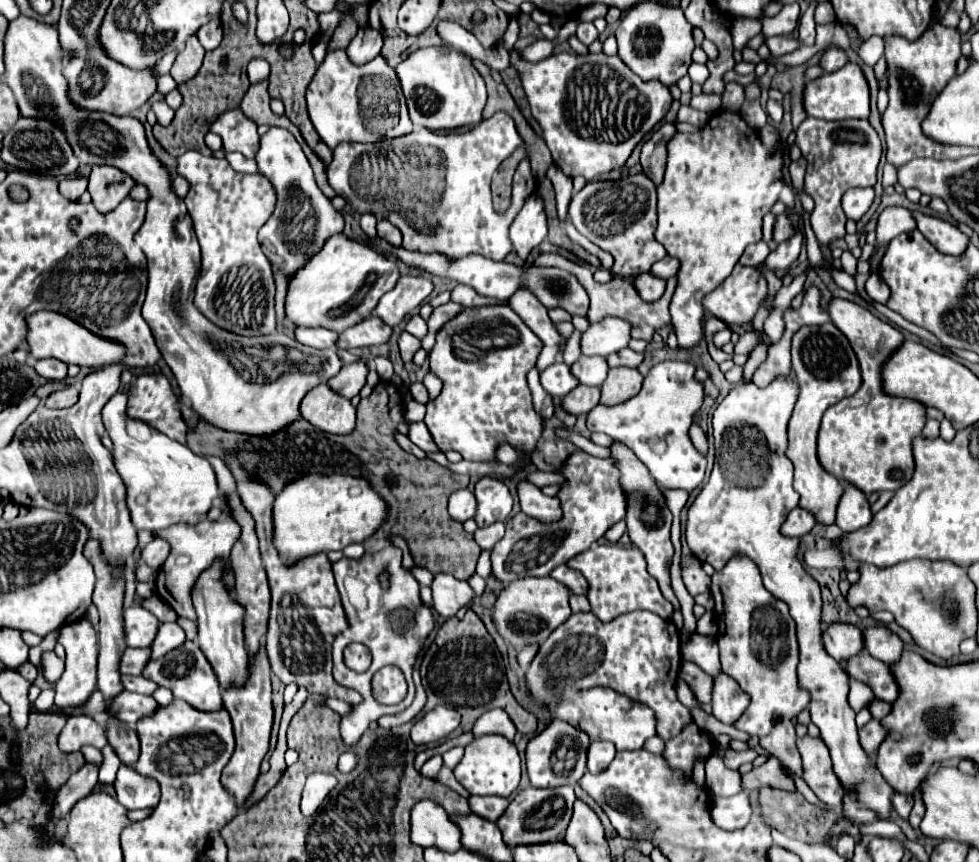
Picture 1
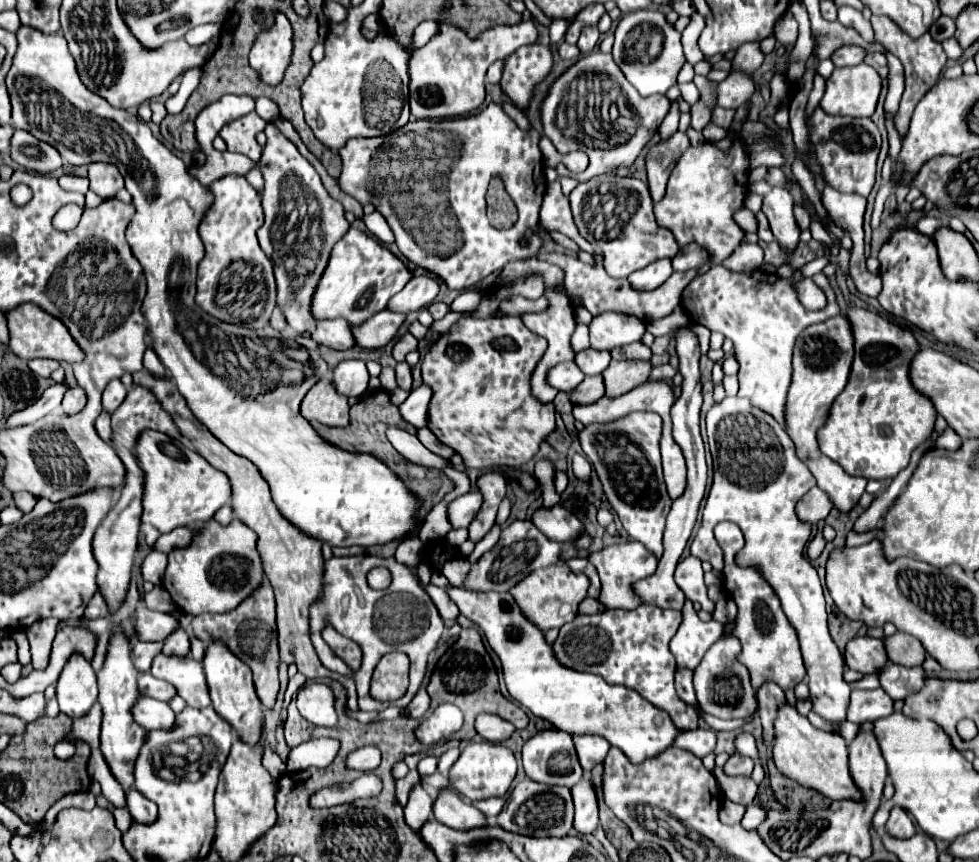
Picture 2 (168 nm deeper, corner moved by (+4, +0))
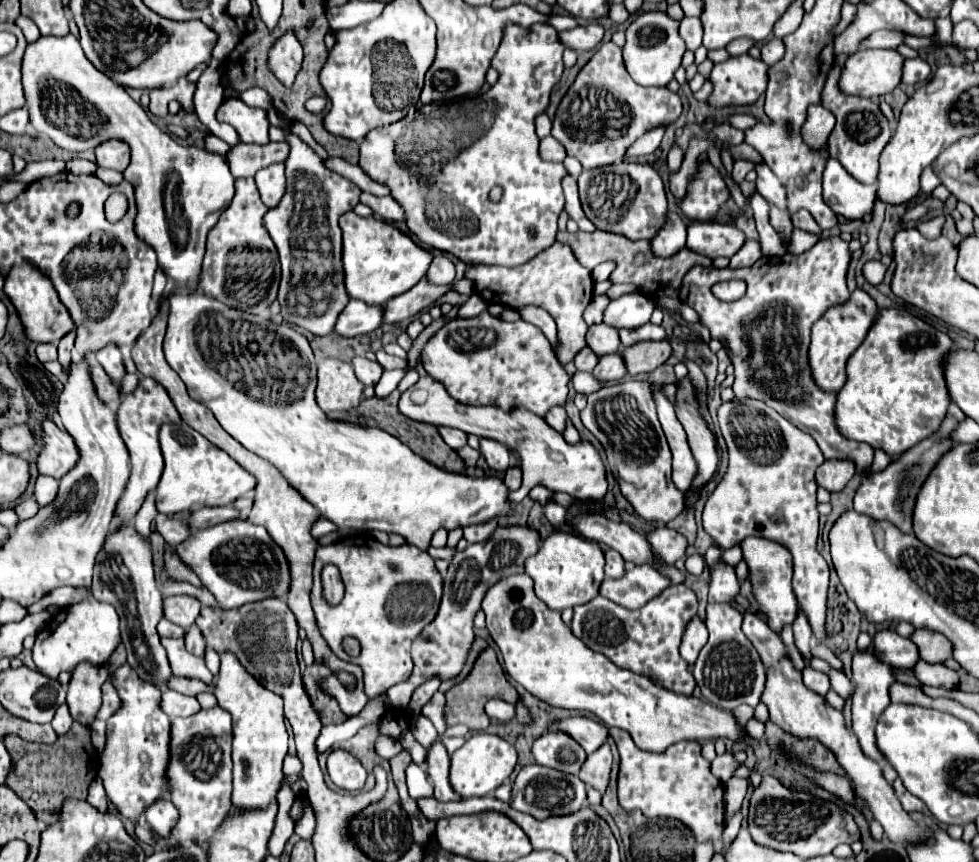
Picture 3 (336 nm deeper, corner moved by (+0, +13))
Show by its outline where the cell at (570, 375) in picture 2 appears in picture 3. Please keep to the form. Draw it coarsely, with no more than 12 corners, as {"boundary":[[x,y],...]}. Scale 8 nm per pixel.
{"boundary":[[586,346],[576,354],[578,370],[592,372],[598,356]]}

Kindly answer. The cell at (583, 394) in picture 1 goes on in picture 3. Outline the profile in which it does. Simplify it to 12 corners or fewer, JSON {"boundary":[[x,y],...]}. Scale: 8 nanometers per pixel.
{"boundary":[[620,352],[602,356],[592,374],[600,382],[622,380]]}

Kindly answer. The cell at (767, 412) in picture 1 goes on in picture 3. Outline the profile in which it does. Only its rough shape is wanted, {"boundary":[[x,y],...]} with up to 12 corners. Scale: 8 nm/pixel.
{"boundary":[[726,402],[730,466],[704,506],[722,550],[764,536],[794,556],[794,594],[826,642],[810,434]]}

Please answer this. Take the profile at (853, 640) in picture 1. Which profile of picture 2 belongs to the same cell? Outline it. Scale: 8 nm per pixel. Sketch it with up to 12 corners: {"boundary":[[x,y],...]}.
{"boundary":[[854,637],[846,643],[848,669],[864,675],[884,667],[880,639]]}

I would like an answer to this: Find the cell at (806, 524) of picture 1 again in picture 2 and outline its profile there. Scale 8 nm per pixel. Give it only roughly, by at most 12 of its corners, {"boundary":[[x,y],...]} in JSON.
{"boundary":[[812,487],[796,505],[804,523],[826,519],[832,503]]}

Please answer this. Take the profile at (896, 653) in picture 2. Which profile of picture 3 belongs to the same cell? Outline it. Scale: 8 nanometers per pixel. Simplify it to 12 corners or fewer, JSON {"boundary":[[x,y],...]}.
{"boundary":[[916,630],[924,662],[944,664],[952,642],[934,630]]}

